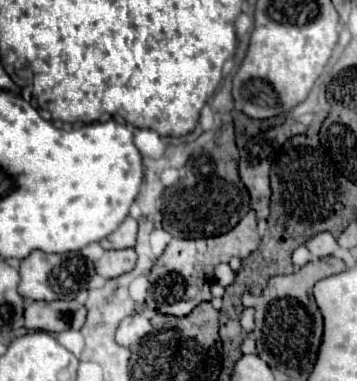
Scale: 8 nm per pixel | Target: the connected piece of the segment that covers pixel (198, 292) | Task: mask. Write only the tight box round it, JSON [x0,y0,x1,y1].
[149,210,259,316]

